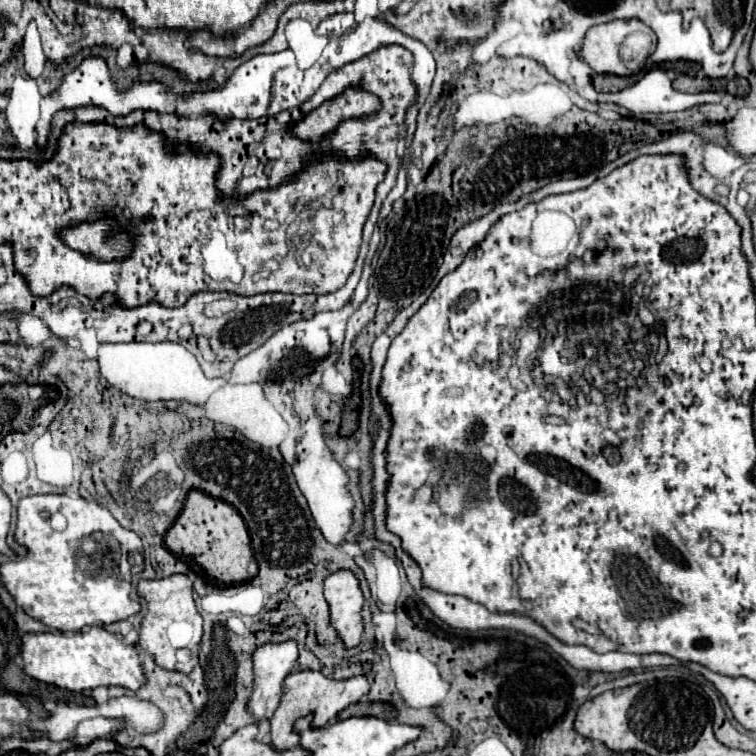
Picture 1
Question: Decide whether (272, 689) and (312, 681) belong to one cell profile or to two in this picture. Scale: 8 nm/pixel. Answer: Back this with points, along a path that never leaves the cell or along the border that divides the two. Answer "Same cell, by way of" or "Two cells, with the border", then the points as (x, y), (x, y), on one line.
Two cells, with the border (269, 743), (270, 719), (273, 717), (275, 710), (279, 707), (280, 701), (282, 700), (285, 678), (290, 673), (292, 673)

